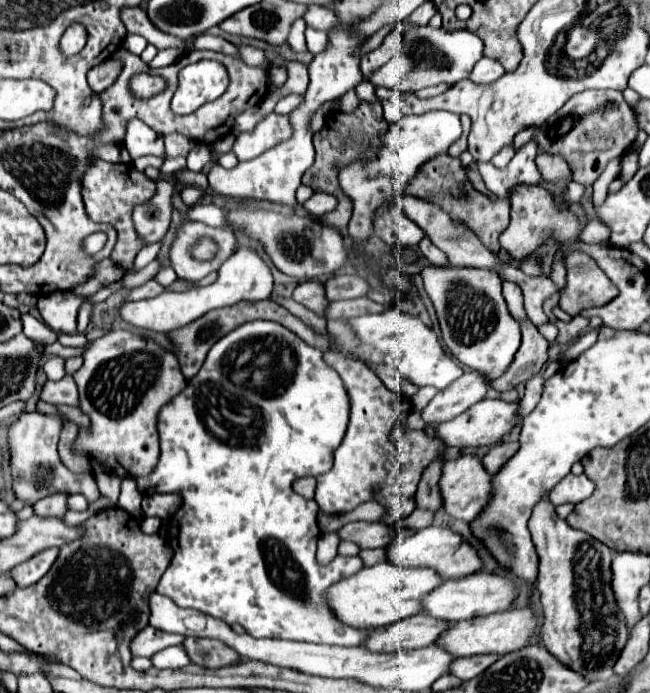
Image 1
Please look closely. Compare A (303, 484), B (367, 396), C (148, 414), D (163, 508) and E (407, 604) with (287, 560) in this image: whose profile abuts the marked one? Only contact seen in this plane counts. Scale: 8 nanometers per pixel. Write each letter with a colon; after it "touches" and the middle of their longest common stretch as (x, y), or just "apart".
A: touches (298, 494)
B: touches (338, 446)
C: touches (158, 434)
D: touches (168, 493)
E: touches (333, 611)

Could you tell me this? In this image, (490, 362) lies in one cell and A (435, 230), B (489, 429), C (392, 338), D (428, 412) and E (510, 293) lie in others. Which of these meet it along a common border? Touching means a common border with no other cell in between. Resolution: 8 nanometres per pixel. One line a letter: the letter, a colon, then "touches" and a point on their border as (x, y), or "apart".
A: touches (472, 266)
B: apart
C: touches (451, 355)
D: touches (479, 372)
E: touches (506, 304)

